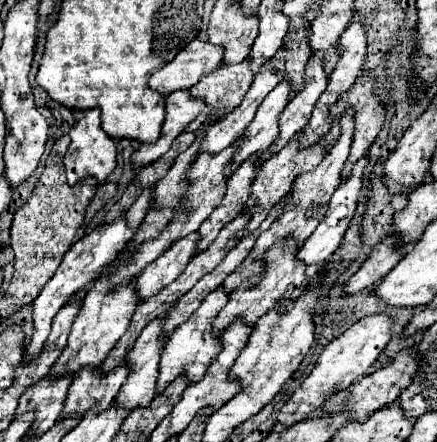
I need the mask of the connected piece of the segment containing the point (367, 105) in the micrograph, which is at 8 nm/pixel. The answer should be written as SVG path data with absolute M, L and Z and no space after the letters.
M368 74L358 76L358 80L354 82L354 86L352 86L348 92L342 94L342 100L336 104L336 108L330 110L332 126L330 126L330 130L326 132L326 136L322 138L322 146L324 146L324 152L326 152L326 154L328 154L328 150L338 142L338 138L340 138L340 132L342 132L340 118L342 118L342 114L344 114L348 108L354 110L354 136L352 136L352 150L350 150L350 156L348 156L346 166L344 166L344 172L346 172L346 174L348 174L350 168L368 152L368 148L372 146L374 138L378 136L378 132L380 132L380 128L382 128L382 124L384 124L384 106L382 106L382 102L380 102L378 96L376 96L376 86L374 86L374 78L372 78L372 76L368 76Z

